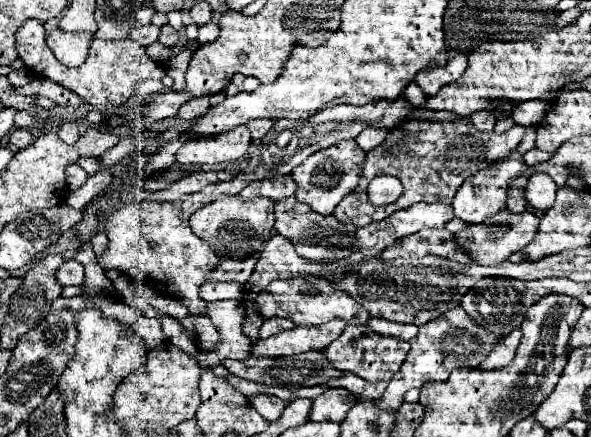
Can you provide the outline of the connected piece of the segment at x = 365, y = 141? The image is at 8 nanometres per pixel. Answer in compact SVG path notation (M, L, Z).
M366 129L366 131L362 131L362 133L356 137L356 143L358 143L364 151L370 151L370 149L378 147L380 143L384 143L384 139L386 139L388 133L390 133L390 129L382 129L382 131Z

